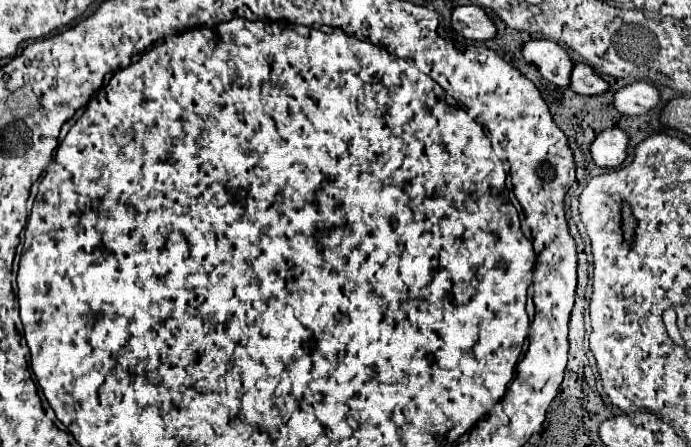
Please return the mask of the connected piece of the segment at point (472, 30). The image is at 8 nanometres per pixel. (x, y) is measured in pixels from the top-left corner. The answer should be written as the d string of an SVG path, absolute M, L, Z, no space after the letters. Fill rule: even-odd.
M460 6L452 12L452 26L468 40L486 42L496 38L496 26L480 6Z

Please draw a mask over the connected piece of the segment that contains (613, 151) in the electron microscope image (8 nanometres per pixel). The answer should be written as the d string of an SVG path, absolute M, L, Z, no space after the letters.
M610 128L600 132L592 142L592 158L600 168L616 168L626 160L628 134L620 128Z

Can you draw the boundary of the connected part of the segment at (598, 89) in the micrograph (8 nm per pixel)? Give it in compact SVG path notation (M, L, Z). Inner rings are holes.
M576 64L572 70L572 76L570 76L570 88L576 90L578 94L596 96L596 94L608 92L610 84L606 80L602 80L588 64Z

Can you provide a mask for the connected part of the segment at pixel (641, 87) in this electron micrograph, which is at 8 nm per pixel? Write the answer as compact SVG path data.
M634 82L620 88L614 96L616 110L626 116L640 116L656 108L660 102L660 92L648 82Z

